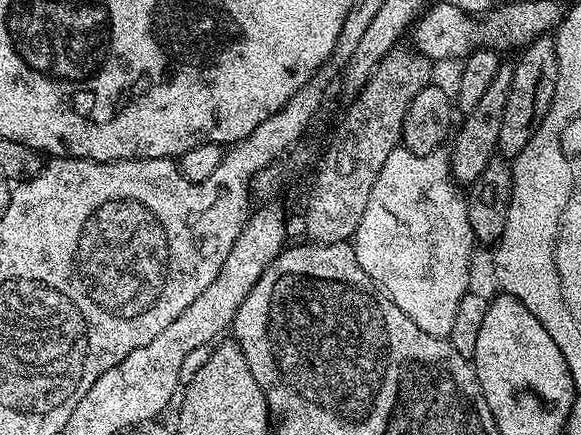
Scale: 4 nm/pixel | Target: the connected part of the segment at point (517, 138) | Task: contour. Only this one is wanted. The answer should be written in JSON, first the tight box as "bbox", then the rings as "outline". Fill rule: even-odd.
{"bbox":[497,34,559,158],"outline":[[[549,34],[533,40],[518,55],[521,57],[513,64],[513,81],[511,90],[507,94],[507,110],[503,110],[503,126],[499,130],[499,142],[497,143],[502,157],[512,158],[521,153],[523,146],[531,142],[535,130],[539,130],[551,106],[551,98],[555,94],[555,82],[559,74],[553,41],[554,37]]]}

